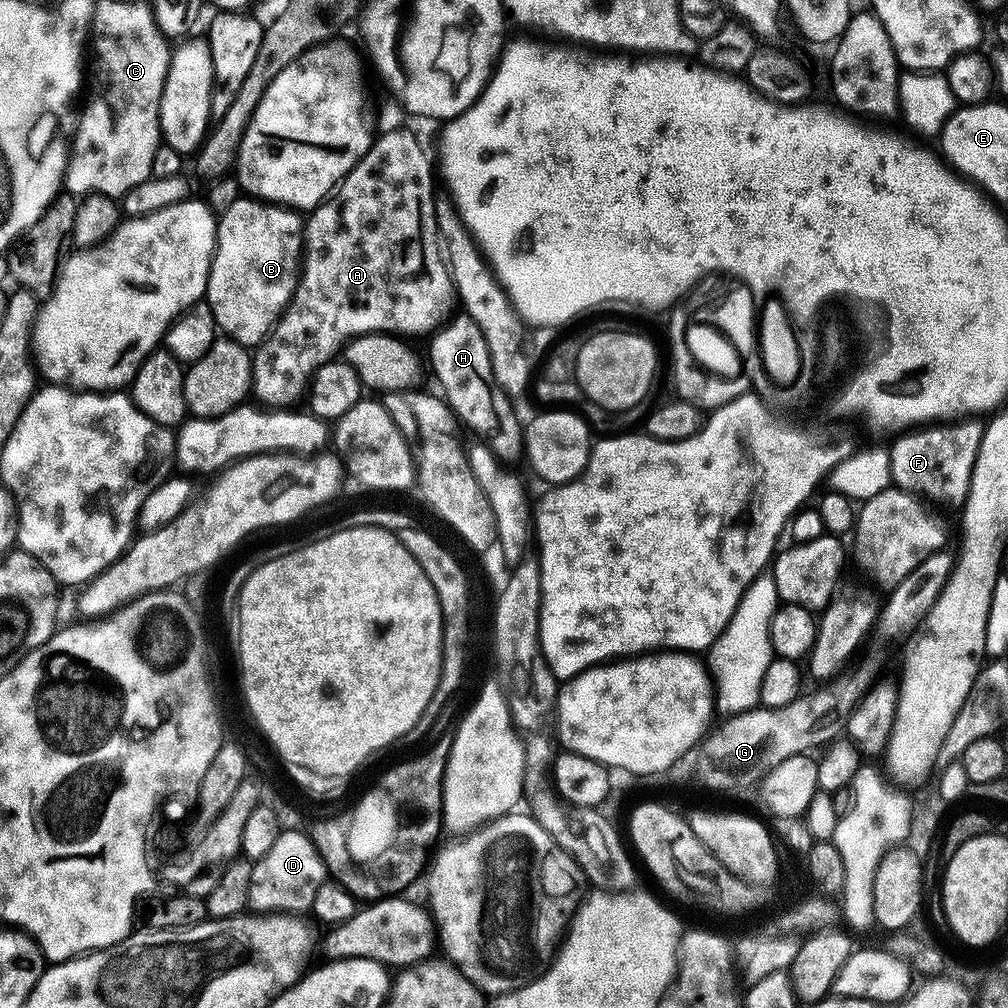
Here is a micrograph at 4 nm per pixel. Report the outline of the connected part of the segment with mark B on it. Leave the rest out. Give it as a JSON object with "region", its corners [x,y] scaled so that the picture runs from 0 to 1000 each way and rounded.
{"region":[[[239,196],[233,198],[224,209],[217,211],[214,224],[214,250],[210,254],[210,267],[206,273],[204,300],[212,312],[215,326],[217,326],[225,336],[235,337],[238,341],[243,343],[257,343],[261,341],[263,333],[273,325],[275,317],[278,316],[282,307],[285,306],[287,300],[290,299],[290,293],[294,291],[294,280],[300,265],[300,247],[302,245],[303,219],[300,217],[300,214],[298,218],[298,214],[299,211],[297,209],[291,208],[285,204],[268,202],[253,196]]]}

